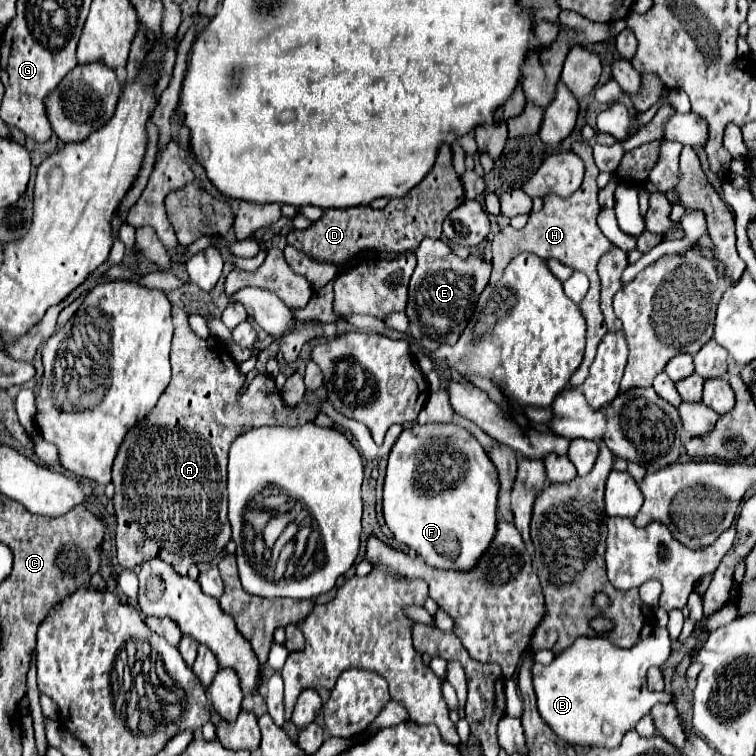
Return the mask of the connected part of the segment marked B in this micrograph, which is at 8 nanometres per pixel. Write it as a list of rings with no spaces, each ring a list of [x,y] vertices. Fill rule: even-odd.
[[[666,628],[654,632],[632,648],[612,646],[604,636],[580,636],[570,648],[554,658],[552,664],[534,664],[534,690],[542,720],[558,738],[568,744],[616,748],[624,732],[650,712],[656,702],[668,702],[670,694],[646,690],[646,672],[654,664],[670,658],[672,640]]]

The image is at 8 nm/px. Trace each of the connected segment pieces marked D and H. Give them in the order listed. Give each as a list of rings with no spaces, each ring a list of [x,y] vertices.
[[[448,144],[440,146],[438,160],[428,172],[428,176],[412,188],[404,198],[388,200],[386,208],[372,210],[370,206],[354,206],[354,208],[326,208],[322,216],[312,222],[306,230],[290,230],[286,240],[296,250],[306,252],[312,260],[344,264],[360,250],[382,250],[382,252],[414,252],[424,238],[440,238],[442,222],[458,204],[466,200],[464,186],[452,166],[452,150]]]
[[[576,142],[572,144],[572,150],[584,160],[586,166],[586,176],[582,186],[570,196],[570,198],[560,198],[560,196],[546,196],[544,198],[544,208],[540,212],[532,212],[530,220],[524,228],[516,230],[512,226],[506,226],[502,232],[498,232],[492,240],[492,276],[490,276],[490,284],[496,284],[496,280],[502,278],[504,268],[510,264],[512,258],[516,258],[520,252],[532,252],[536,256],[540,256],[542,260],[548,258],[556,258],[580,272],[584,272],[590,278],[590,288],[588,294],[584,296],[584,300],[580,302],[580,310],[586,318],[586,352],[584,352],[584,360],[580,364],[580,368],[574,372],[574,376],[570,378],[572,386],[580,386],[586,376],[588,376],[588,368],[596,356],[596,346],[600,342],[600,338],[606,334],[606,324],[604,324],[604,316],[600,310],[600,276],[598,276],[598,260],[608,254],[610,250],[614,250],[614,244],[602,234],[602,230],[598,228],[596,216],[600,212],[598,206],[598,186],[596,186],[596,176],[598,176],[598,166],[594,164],[594,156],[592,156],[592,146],[588,142]]]

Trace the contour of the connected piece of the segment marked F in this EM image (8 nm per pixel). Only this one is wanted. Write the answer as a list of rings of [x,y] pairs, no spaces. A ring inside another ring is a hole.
[[[414,424],[404,428],[388,456],[384,478],[384,518],[394,538],[418,552],[436,568],[472,568],[484,554],[496,532],[498,472],[484,448],[460,426],[454,424]]]

